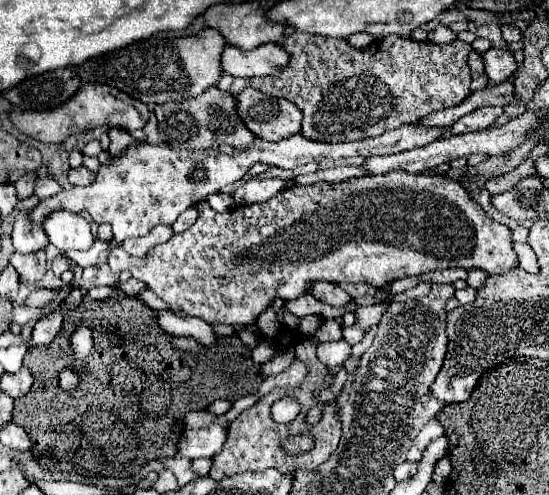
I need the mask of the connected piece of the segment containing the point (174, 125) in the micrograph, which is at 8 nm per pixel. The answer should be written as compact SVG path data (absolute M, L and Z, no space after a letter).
M210 87L198 97L188 101L162 103L154 107L154 115L158 119L160 139L168 147L180 149L212 149L218 145L230 145L234 149L248 149L256 135L244 125L238 115L238 101L230 91L222 91L218 87Z

